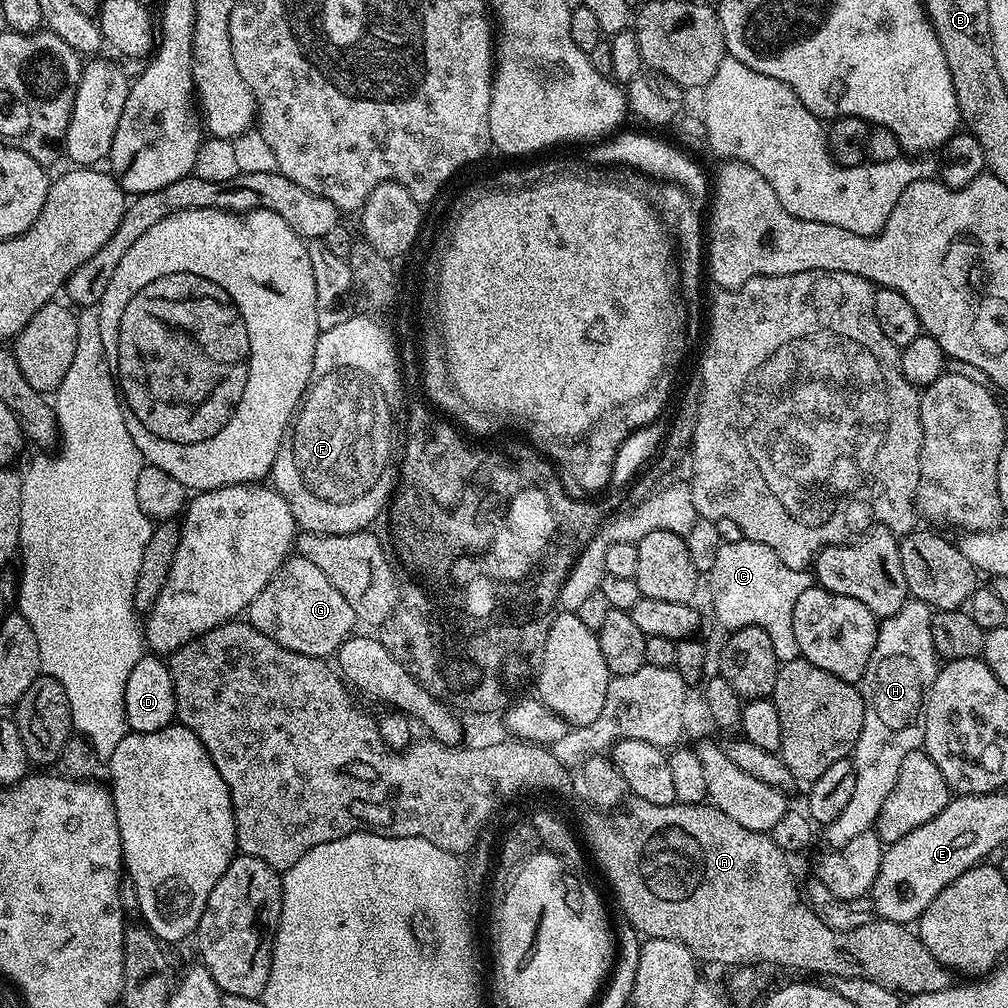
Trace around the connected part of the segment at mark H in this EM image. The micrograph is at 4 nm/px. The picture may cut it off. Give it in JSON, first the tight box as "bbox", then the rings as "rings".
{"bbox":[824,599,938,849],"rings":[[[907,599],[891,616],[879,621],[876,645],[864,677],[858,681],[860,697],[864,699],[862,734],[853,748],[854,794],[846,802],[842,814],[824,829],[829,849],[841,848],[863,832],[875,829],[882,802],[898,782],[898,770],[906,754],[917,751],[924,742],[924,700],[938,671],[938,657],[932,637],[933,609],[920,600]]]}

